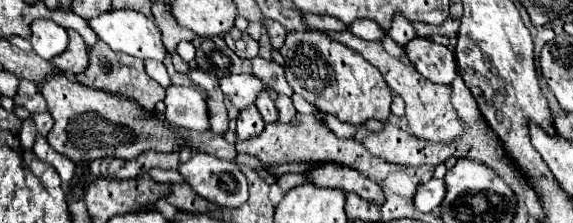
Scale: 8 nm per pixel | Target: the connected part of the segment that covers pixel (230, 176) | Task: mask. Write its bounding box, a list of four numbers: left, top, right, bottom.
[178,153,248,207]

